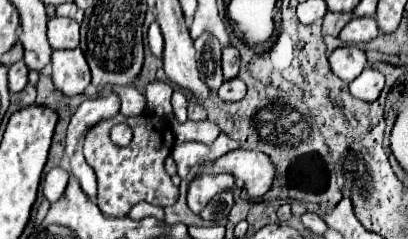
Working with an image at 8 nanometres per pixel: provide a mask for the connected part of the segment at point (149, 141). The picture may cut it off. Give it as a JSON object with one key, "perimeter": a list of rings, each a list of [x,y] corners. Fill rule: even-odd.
{"perimeter":[[[150,112],[140,116],[114,116],[94,124],[84,140],[84,158],[98,178],[98,208],[106,216],[124,218],[138,202],[150,202],[162,208],[174,204],[178,200],[178,188],[164,170],[164,160],[172,152],[172,146],[174,134],[170,122],[162,122],[162,118]],[[116,122],[126,122],[134,130],[134,140],[124,148],[114,146],[110,140],[110,128]]]}

